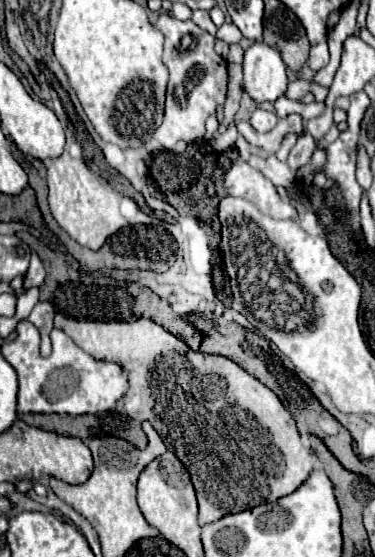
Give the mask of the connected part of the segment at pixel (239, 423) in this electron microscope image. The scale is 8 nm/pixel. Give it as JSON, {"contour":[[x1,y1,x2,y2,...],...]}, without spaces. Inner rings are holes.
{"contour":[[56,314,54,328,64,330,76,342,76,346,80,346,92,358,116,362,124,370,128,378,128,394,116,402,116,410,120,414,128,414,130,418,150,422,164,440,166,448,172,450,188,468,198,496,198,522,202,526,216,522,226,514,276,502,278,498,298,490,312,474,318,458,308,446,302,444,290,412,270,388,260,384,232,360,194,352,180,338,146,318,134,322,96,322]]}

